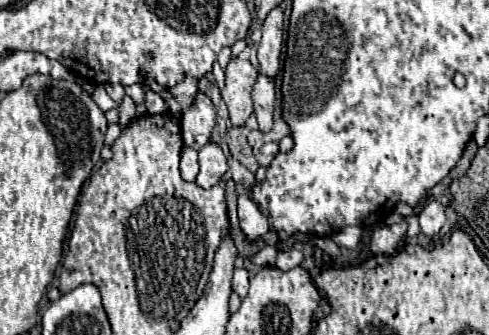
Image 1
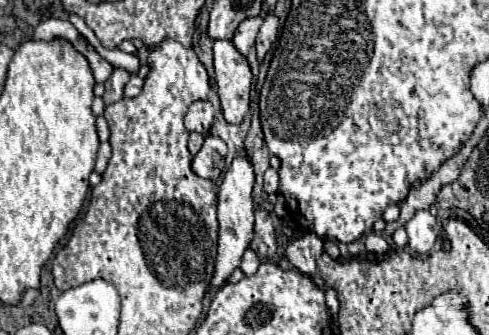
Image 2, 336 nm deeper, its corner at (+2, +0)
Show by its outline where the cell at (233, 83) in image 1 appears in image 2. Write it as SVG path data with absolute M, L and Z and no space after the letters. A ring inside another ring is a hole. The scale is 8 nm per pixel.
M214 41L214 79L224 119L240 123L250 103L252 71L246 57L240 57L230 41Z

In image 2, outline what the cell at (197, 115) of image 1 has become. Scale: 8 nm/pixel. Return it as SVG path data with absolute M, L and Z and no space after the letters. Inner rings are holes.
M194 101L186 113L186 129L206 135L214 121L214 107L210 101Z

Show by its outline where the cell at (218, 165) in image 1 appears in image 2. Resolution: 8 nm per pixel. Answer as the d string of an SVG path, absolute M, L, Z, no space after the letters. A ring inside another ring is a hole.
M208 135L204 139L202 149L192 159L192 171L204 179L218 179L224 171L224 157L226 157L226 143L220 137Z

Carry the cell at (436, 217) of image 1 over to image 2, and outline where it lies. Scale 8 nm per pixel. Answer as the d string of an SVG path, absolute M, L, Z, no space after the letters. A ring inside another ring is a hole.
M418 211L404 227L408 233L408 247L418 255L428 253L440 235L440 225L430 211Z

